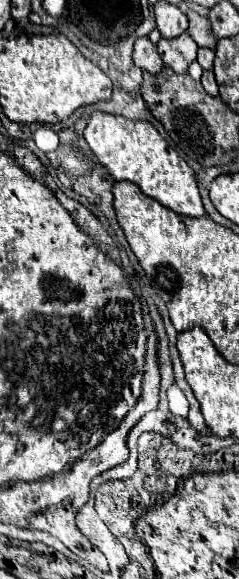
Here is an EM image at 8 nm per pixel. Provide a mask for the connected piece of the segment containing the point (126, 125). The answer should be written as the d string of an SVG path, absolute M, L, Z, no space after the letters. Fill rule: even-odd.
M94 112L84 138L98 162L104 164L116 180L128 180L142 188L142 192L162 206L184 214L184 216L204 216L202 198L198 192L198 182L194 170L184 158L158 134L158 130L144 120L130 120L124 116L112 116L104 112Z

